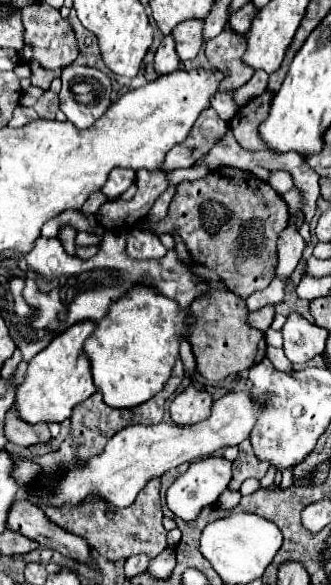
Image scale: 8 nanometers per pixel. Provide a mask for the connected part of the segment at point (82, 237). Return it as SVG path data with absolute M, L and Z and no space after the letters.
M85 231L77 232L77 236L75 238L75 243L77 246L99 245L100 241L100 236Z

